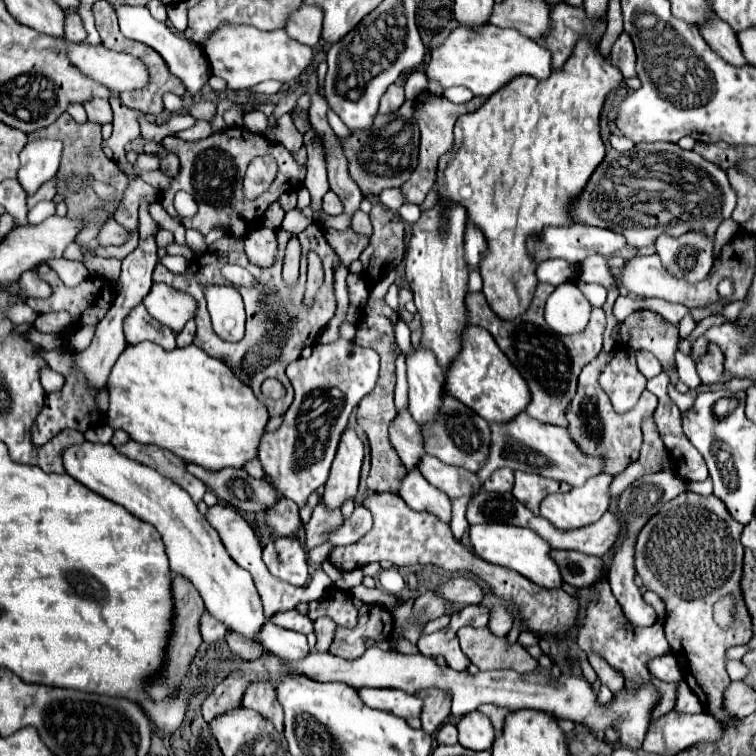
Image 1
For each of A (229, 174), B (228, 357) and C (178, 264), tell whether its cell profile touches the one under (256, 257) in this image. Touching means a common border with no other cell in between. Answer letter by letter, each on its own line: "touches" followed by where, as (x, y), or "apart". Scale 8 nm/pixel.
A: touches (251, 229)
B: touches (253, 263)
C: apart

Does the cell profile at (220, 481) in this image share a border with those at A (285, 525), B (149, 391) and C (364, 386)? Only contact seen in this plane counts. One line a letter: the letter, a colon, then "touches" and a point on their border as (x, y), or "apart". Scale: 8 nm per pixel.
A: touches (272, 506)
B: touches (213, 470)
C: touches (273, 486)

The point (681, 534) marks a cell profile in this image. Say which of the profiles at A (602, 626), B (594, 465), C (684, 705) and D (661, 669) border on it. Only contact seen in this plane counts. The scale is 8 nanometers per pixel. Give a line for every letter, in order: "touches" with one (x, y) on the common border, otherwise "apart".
A: touches (666, 638)
B: apart
C: touches (695, 694)
D: touches (682, 672)

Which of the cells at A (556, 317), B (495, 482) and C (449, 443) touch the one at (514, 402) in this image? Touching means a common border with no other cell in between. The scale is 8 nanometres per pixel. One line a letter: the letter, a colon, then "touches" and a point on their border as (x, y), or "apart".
A: apart
B: apart
C: touches (468, 406)

